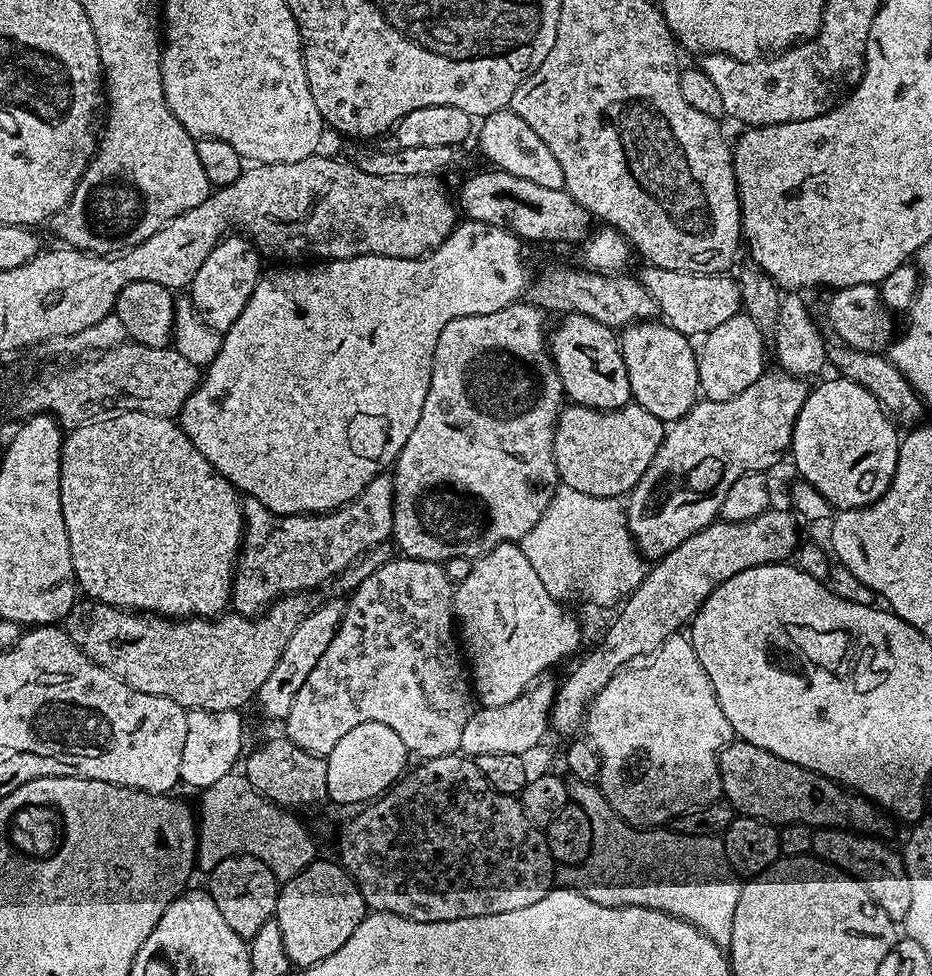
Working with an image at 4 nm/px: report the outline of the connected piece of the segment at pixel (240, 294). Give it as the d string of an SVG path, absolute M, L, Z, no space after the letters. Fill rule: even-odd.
M229 234L216 243L214 250L210 250L210 254L206 257L206 262L202 262L198 274L194 274L190 285L192 304L196 307L195 315L203 324L223 334L230 326L234 326L234 322L238 322L238 314L246 310L246 302L250 302L250 294L254 294L254 286L262 275L260 260L262 261L262 253L258 251L251 239L243 234Z

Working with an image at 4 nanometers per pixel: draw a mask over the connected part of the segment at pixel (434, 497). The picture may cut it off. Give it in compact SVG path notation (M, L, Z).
M514 302L502 310L494 310L494 314L454 318L444 327L442 334L438 334L438 346L434 350L430 374L430 390L422 406L422 418L418 418L418 426L414 426L410 438L406 438L406 446L402 446L400 456L394 465L394 522L391 539L403 555L415 560L437 562L463 556L479 558L494 550L494 546L499 544L523 541L524 536L530 534L530 530L534 530L538 518L542 518L542 514L548 509L548 503L554 495L552 487L558 480L554 458L554 434L556 422L560 419L560 413L566 404L566 397L560 376L552 363L546 328L544 332L544 316L546 317L545 309L538 308L535 304Z

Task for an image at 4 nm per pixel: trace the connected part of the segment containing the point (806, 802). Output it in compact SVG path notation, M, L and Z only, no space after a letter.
M739 738L733 739L720 751L720 787L723 795L737 813L753 816L759 820L769 820L771 824L808 824L813 830L817 828L846 828L854 832L871 833L872 811L874 805L866 796L853 792L816 772L806 770L802 766L794 766L794 762L786 762L758 746Z

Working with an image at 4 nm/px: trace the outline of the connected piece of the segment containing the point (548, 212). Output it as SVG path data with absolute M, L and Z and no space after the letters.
M489 171L474 173L460 188L458 208L467 219L507 228L524 242L557 240L560 244L578 244L588 239L594 228L594 217L564 189L540 186L504 171Z

